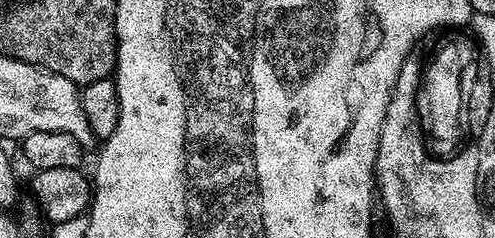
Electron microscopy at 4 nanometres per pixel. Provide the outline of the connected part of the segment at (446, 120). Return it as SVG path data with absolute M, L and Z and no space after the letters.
M453 38L443 43L422 71L420 89L417 91L416 109L419 110L421 128L426 137L433 136L439 144L462 143L465 120L462 106L462 72L477 58L477 44L474 39Z

